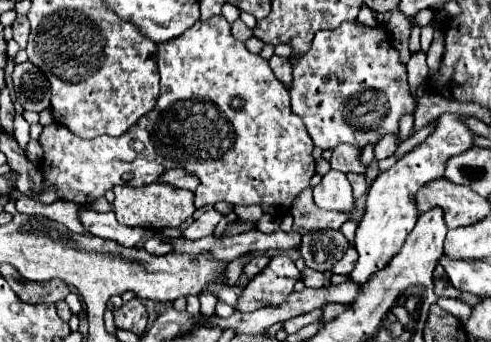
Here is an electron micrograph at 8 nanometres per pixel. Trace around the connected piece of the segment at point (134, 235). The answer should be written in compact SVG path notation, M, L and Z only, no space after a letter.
M79 210L79 220L83 228L97 238L113 240L121 246L135 246L143 236L151 236L151 230L139 230L139 228L127 228L117 222L115 212L93 212L93 210Z

